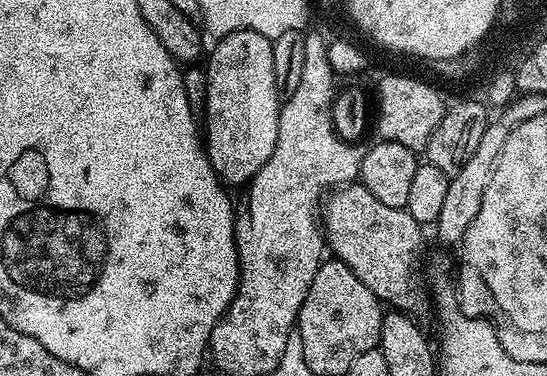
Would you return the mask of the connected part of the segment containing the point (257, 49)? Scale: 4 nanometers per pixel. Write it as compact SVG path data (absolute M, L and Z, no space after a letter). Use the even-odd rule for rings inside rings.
M235 31L215 46L212 56L211 51L207 56L208 84L202 115L208 160L221 183L247 185L258 169L270 161L278 141L282 100L274 81L272 40L262 33Z

